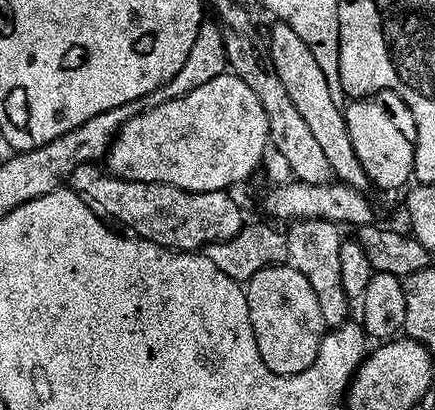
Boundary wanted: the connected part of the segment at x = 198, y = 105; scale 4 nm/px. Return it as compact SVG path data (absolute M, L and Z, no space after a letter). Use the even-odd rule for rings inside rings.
M228 73L217 77L217 81L209 81L209 85L201 85L201 89L194 93L160 107L144 109L137 117L133 117L120 129L105 156L105 163L110 174L119 179L164 183L193 193L230 192L234 183L245 182L262 165L263 158L269 152L270 142L269 117L265 117L265 109L261 109L257 93L253 93L245 81Z

